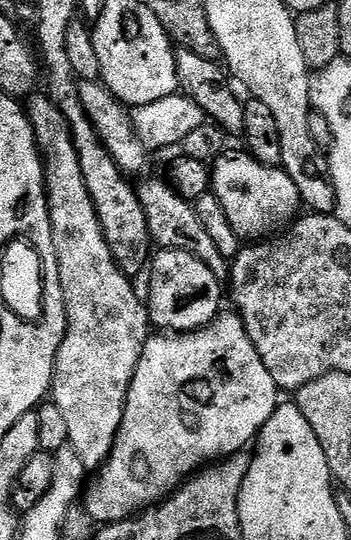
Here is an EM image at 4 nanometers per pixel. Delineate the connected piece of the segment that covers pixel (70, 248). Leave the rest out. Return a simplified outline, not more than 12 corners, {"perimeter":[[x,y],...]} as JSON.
{"perimeter":[[26,112],[68,320],[50,401],[96,471],[150,336],[110,255],[72,132]]}

